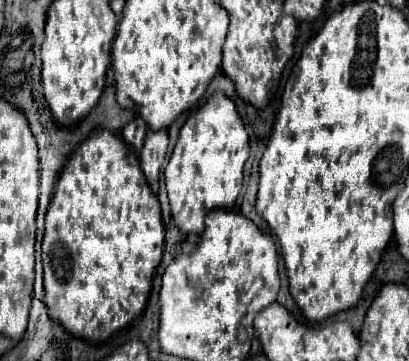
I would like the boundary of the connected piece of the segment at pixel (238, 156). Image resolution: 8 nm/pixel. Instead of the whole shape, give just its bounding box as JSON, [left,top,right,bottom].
[165,91,249,233]

